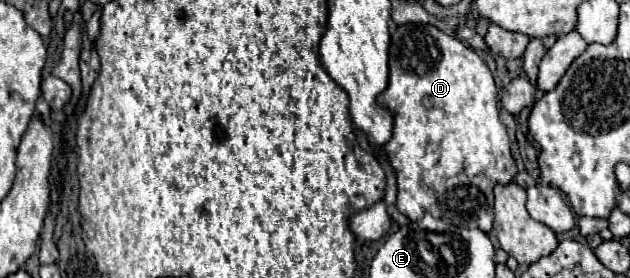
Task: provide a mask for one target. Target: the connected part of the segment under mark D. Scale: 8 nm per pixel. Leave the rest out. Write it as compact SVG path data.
M399 25L391 35L389 47L389 87L377 97L377 103L387 107L395 119L393 137L385 151L397 173L397 209L411 221L421 219L429 211L447 223L479 227L489 233L493 225L493 187L511 183L517 165L499 119L497 87L485 61L457 37L433 25Z

